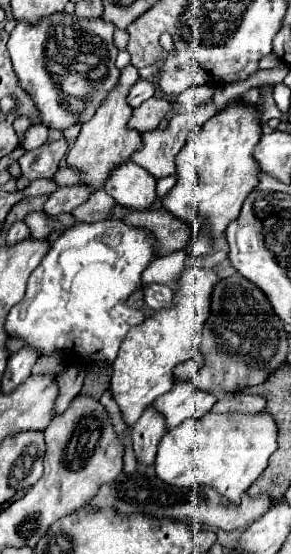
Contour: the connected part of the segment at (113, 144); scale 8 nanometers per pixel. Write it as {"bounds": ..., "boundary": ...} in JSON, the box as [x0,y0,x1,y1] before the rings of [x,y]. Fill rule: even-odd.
{"bounds":[67,65,143,189],"boundary":[[[127,65],[121,71],[119,87],[115,87],[115,91],[111,91],[111,95],[107,97],[107,103],[103,103],[99,113],[95,113],[91,121],[83,123],[81,135],[77,137],[73,149],[67,155],[67,165],[81,173],[81,183],[87,187],[103,189],[103,185],[109,179],[109,175],[113,173],[113,169],[127,163],[129,157],[143,147],[141,135],[137,131],[127,131],[127,119],[131,117],[133,109],[129,107],[125,97],[127,97],[129,87],[135,85],[137,81],[139,81],[138,69],[135,69],[133,65]]]}

